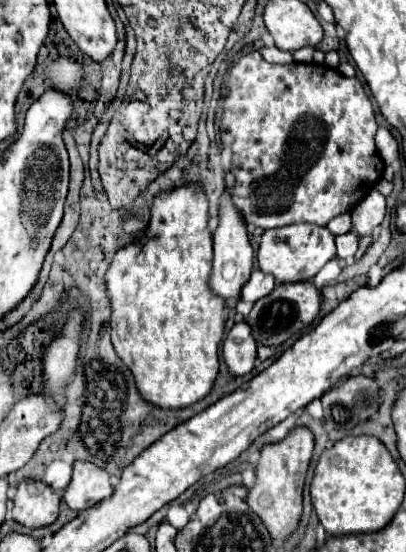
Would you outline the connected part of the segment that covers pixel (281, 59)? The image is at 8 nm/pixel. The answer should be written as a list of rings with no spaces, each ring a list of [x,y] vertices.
[[[262,47],[260,53],[262,53],[262,57],[264,57],[266,61],[270,61],[270,63],[290,63],[290,61],[294,61],[294,59],[292,59],[292,53],[280,51],[278,47]]]

